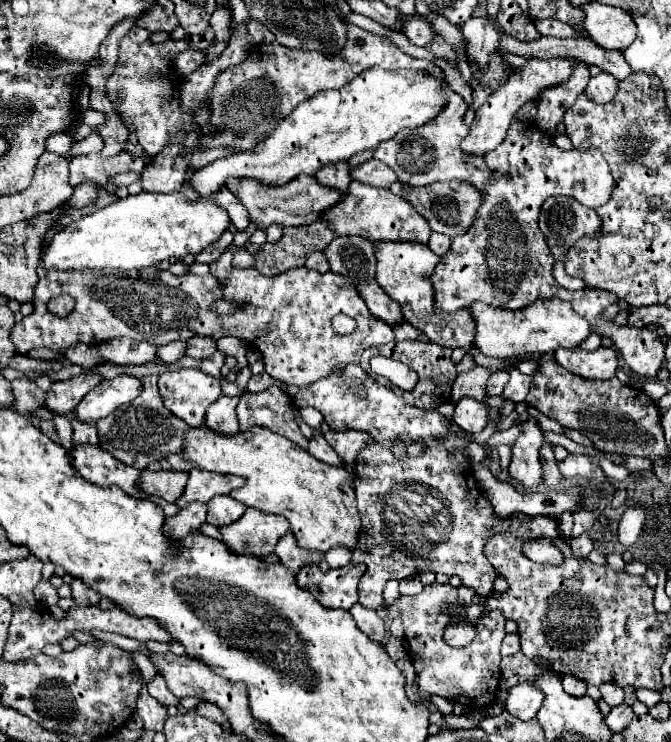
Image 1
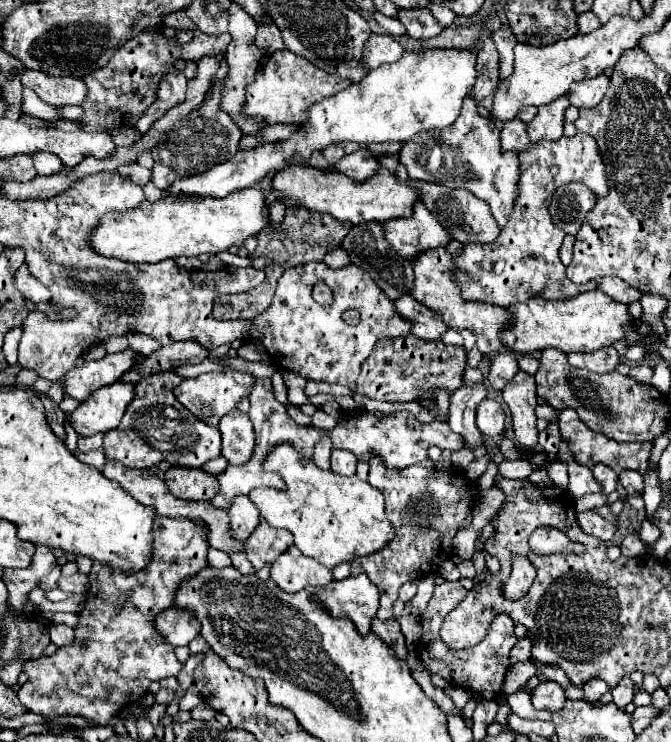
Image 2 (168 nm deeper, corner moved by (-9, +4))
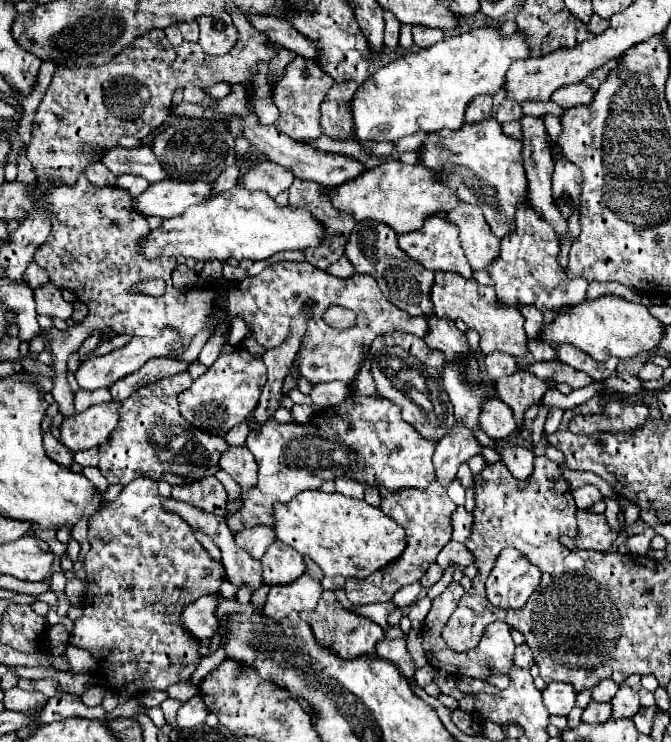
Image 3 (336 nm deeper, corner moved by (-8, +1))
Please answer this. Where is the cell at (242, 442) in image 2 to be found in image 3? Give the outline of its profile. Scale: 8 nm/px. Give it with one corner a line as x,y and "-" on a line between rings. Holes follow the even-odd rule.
245,445
229,447
219,459
219,467
229,473
243,491
257,483
257,463

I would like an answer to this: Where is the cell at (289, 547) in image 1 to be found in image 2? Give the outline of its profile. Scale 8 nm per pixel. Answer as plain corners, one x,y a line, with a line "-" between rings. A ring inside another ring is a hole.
290,548
272,564
272,580
284,592
298,592
306,586
326,586
332,582
332,572
316,560
306,558
298,548

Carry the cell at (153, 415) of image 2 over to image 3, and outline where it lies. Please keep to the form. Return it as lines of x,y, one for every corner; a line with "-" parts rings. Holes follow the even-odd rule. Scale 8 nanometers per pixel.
179,373
167,379
159,379
141,387
123,401
121,419
117,429
109,435
107,443
99,447
99,471
109,483
127,485
135,477
163,479
169,485
193,483
207,475
215,475
219,469
219,457
227,449
227,441
219,435
207,435
197,427
191,427
179,413
177,395
193,383
189,373

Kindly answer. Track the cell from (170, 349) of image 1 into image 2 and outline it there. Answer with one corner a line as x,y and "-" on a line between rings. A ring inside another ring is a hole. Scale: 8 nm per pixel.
128,334
126,338
128,338
128,342
130,342
130,348
134,348
136,352
140,352
140,354
144,354
144,356
150,356
152,350
161,348
156,340
152,340
152,338
144,336
144,334

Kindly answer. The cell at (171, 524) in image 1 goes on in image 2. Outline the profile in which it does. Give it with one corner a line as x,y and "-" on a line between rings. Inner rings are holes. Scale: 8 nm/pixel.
154,518
154,542
152,542
152,560
146,568
128,574
122,570
114,570
110,564
94,560
92,570
88,574
90,588
86,592
86,602
82,612
78,614
78,624
74,628
74,642
58,648
54,656
40,656
38,660
28,660
24,664
24,672
30,676
26,684
18,690
20,704
34,714
44,718
58,718
58,716
86,716
98,724
106,724
118,710
126,708
124,704
136,704
148,692
152,682
160,682
166,676
176,676
182,670
182,662
174,654
174,646
166,642
164,636
158,634
154,626
154,618
168,610
174,604
176,592
182,582
196,576
202,568
208,566
208,540
202,524
184,518

